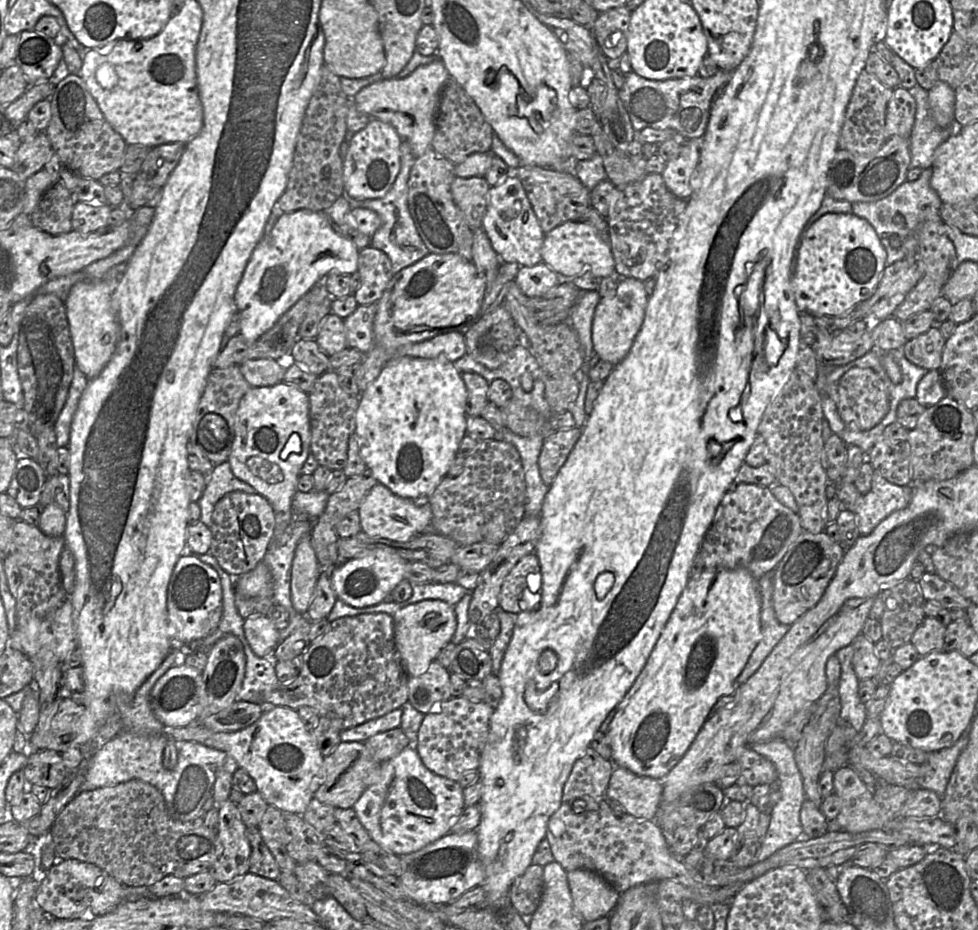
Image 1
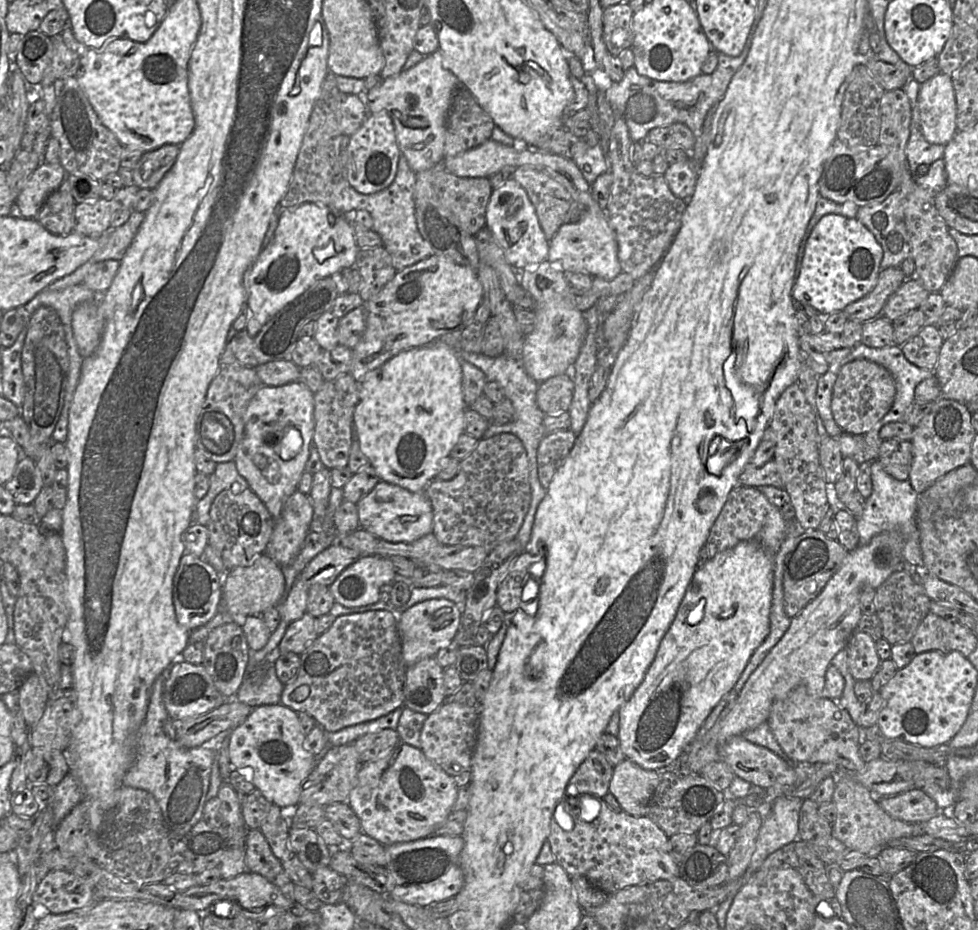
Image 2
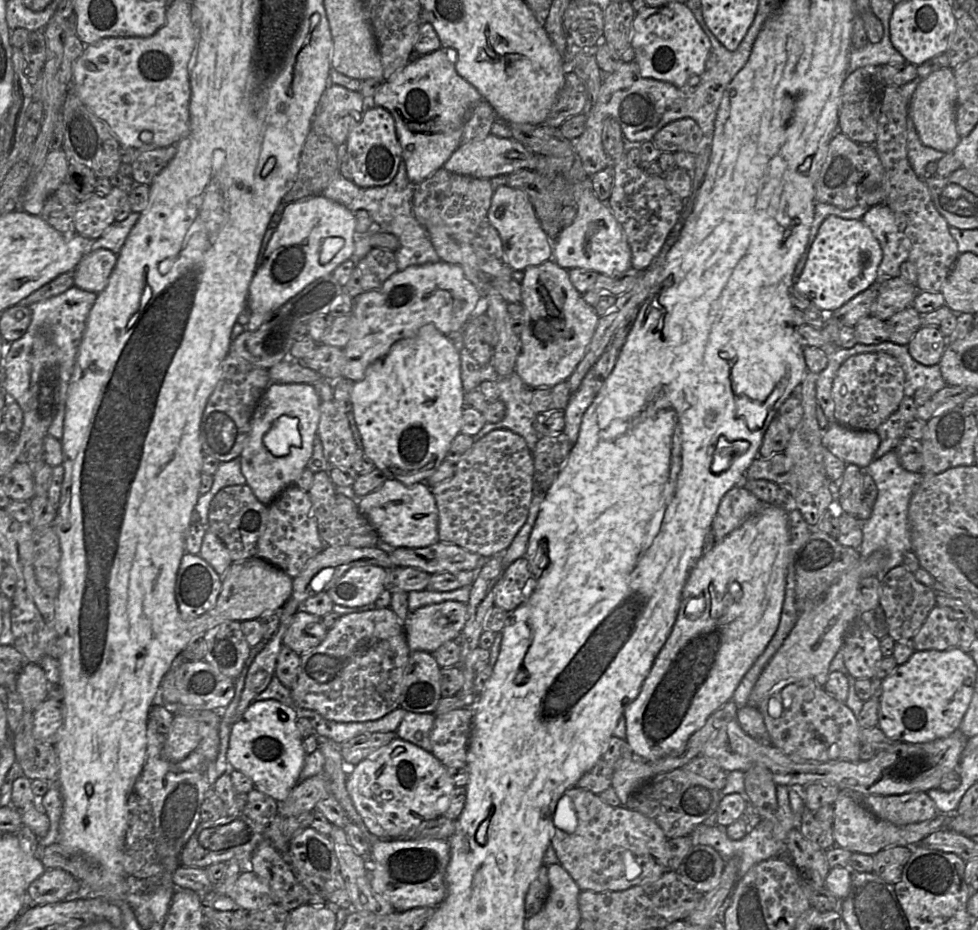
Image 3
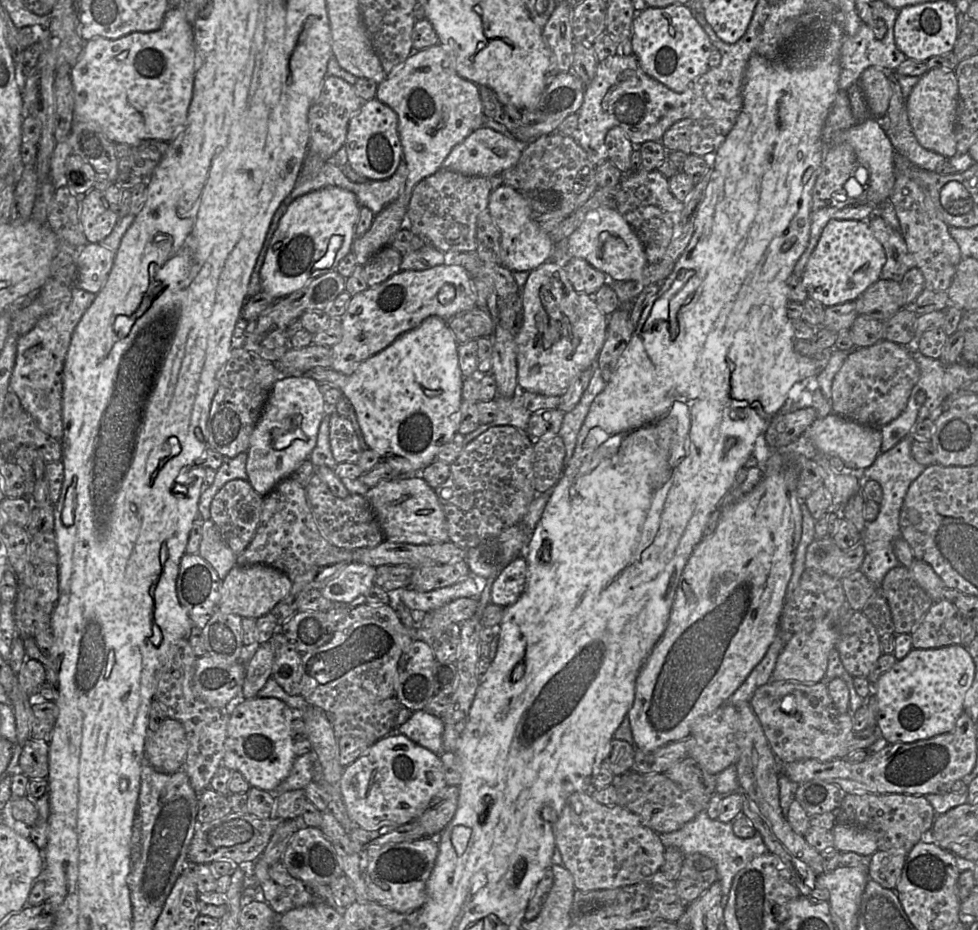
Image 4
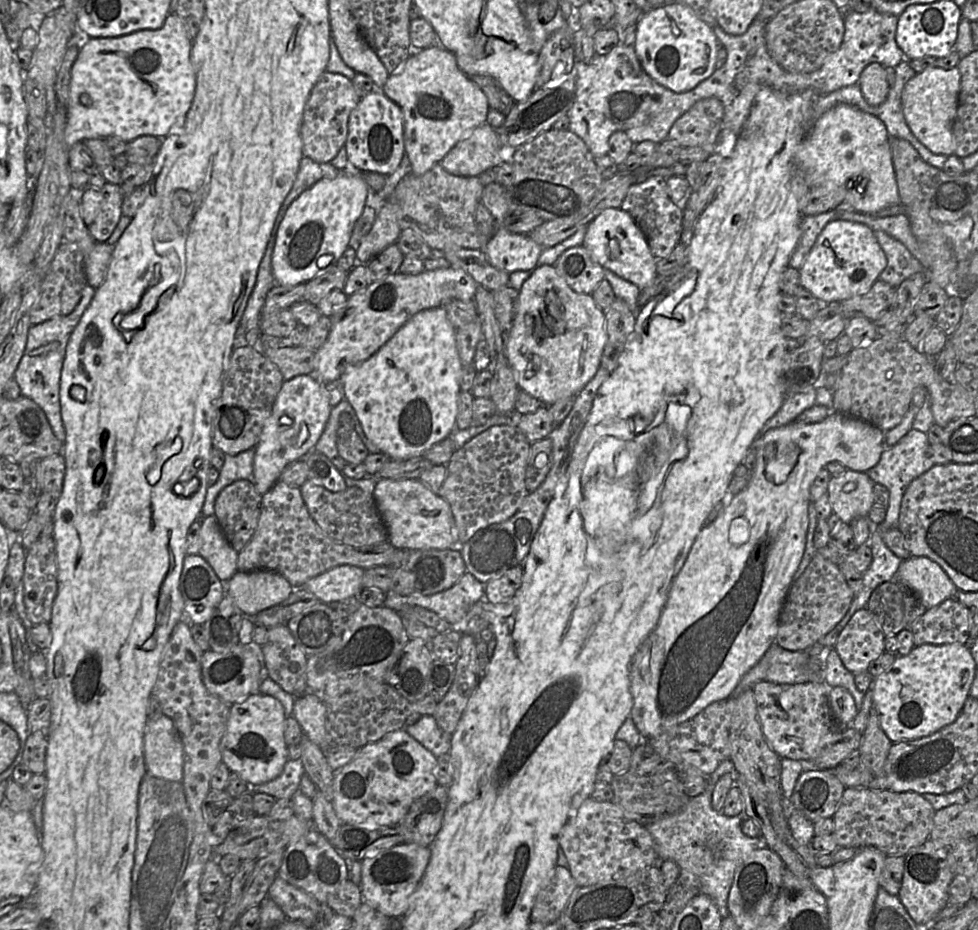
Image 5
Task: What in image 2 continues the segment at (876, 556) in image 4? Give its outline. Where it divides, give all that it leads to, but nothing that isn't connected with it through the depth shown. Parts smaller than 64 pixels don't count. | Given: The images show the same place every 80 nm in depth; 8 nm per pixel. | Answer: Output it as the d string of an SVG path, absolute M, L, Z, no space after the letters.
M877 460L871 462L871 479L873 490L865 499L862 515L857 519L859 545L868 544L871 539L884 531L897 531L905 539L903 548L904 562L923 565L920 547L920 532L917 526L916 511L919 493L911 486L910 481L900 481L889 475Z

